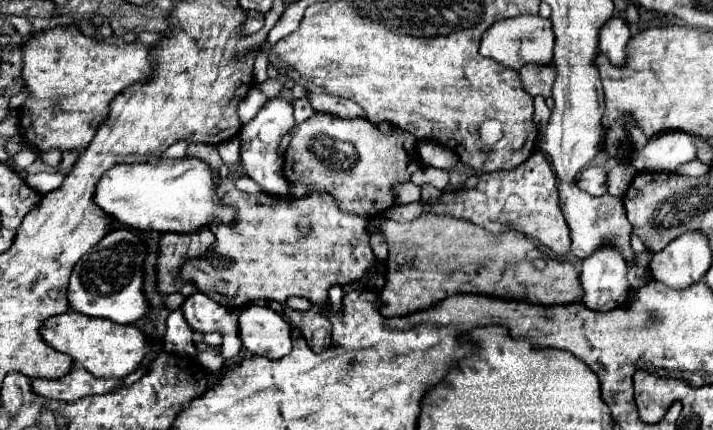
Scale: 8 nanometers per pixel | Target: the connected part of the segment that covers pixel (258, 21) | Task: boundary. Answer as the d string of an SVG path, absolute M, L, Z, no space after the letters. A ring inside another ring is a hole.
M247 11L247 21L243 23L243 33L255 33L263 27L263 15L257 11Z

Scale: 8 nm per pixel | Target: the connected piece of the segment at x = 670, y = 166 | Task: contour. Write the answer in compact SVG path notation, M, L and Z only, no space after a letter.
M673 131L649 139L643 149L633 151L637 171L675 171L679 165L697 159L697 143L689 133Z

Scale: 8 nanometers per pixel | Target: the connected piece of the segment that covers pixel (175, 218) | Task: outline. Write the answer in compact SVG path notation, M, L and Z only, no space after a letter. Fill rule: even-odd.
M151 159L145 163L121 163L111 167L95 185L95 203L111 215L117 223L139 229L139 231L187 231L187 227L199 227L199 223L211 223L213 215L219 219L231 219L231 211L227 207L219 207L219 197L211 179L211 171L207 165L199 163L199 159Z

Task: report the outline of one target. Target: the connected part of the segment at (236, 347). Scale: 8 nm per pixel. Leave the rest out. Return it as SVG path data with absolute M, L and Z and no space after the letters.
M193 293L181 305L183 317L193 331L201 333L219 333L225 341L225 351L221 351L223 359L231 359L241 351L237 315L239 311L229 311L209 299L203 293Z

